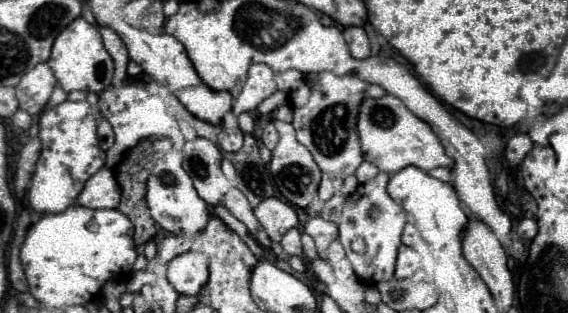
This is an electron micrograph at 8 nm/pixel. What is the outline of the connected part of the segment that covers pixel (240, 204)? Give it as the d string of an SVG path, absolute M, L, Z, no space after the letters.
M232 187L232 189L222 197L222 203L220 203L220 205L224 205L236 219L240 219L240 221L248 227L250 235L252 235L262 247L270 249L272 241L268 239L266 231L260 227L260 223L258 223L258 219L256 219L256 215L254 215L254 209L250 207L246 195L244 195L240 189Z

